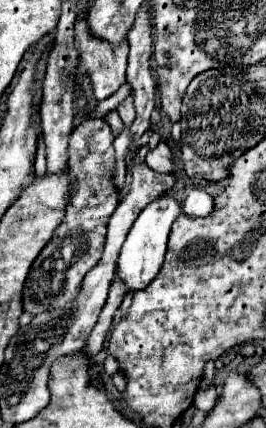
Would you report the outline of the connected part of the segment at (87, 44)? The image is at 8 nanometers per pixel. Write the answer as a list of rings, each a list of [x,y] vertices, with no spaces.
[[[77,18],[75,48],[79,50],[79,64],[91,78],[93,94],[97,100],[105,100],[119,90],[125,82],[127,70],[127,42],[109,44],[89,34],[85,20]]]

